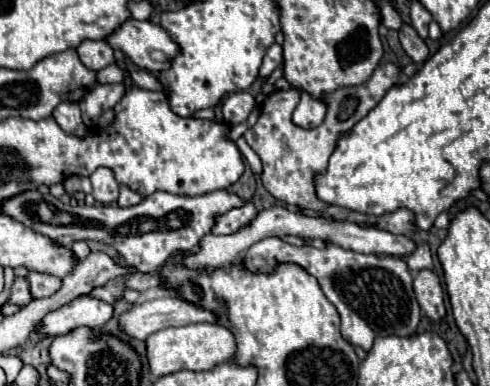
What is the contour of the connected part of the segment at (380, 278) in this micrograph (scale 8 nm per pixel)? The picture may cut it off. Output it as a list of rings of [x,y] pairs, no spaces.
[[[267,237],[251,245],[245,255],[245,265],[251,271],[271,271],[279,261],[293,261],[307,269],[321,285],[325,297],[337,307],[341,317],[341,335],[351,345],[371,349],[375,337],[411,337],[421,321],[419,303],[413,293],[413,277],[407,263],[393,255],[365,255],[337,245],[327,245],[327,249],[315,247],[293,247],[279,237]]]

